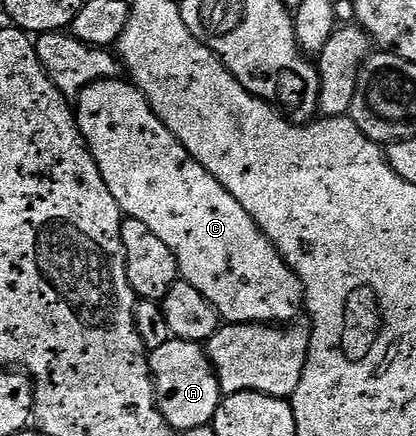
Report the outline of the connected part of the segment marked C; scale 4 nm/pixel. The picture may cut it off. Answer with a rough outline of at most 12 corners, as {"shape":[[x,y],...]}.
{"shape":[[122,77],[80,90],[113,200],[224,323],[301,280]]}

